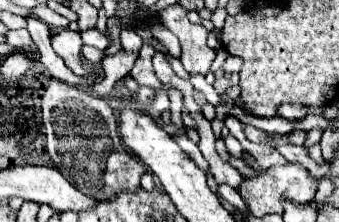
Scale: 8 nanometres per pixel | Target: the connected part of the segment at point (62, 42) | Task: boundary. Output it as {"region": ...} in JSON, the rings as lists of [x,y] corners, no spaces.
{"region":[[[63,28],[59,30],[57,38],[51,40],[53,44],[53,50],[57,52],[57,56],[61,56],[65,60],[65,64],[79,76],[85,76],[87,72],[83,70],[81,66],[81,34],[79,32],[73,32],[69,28]]]}

